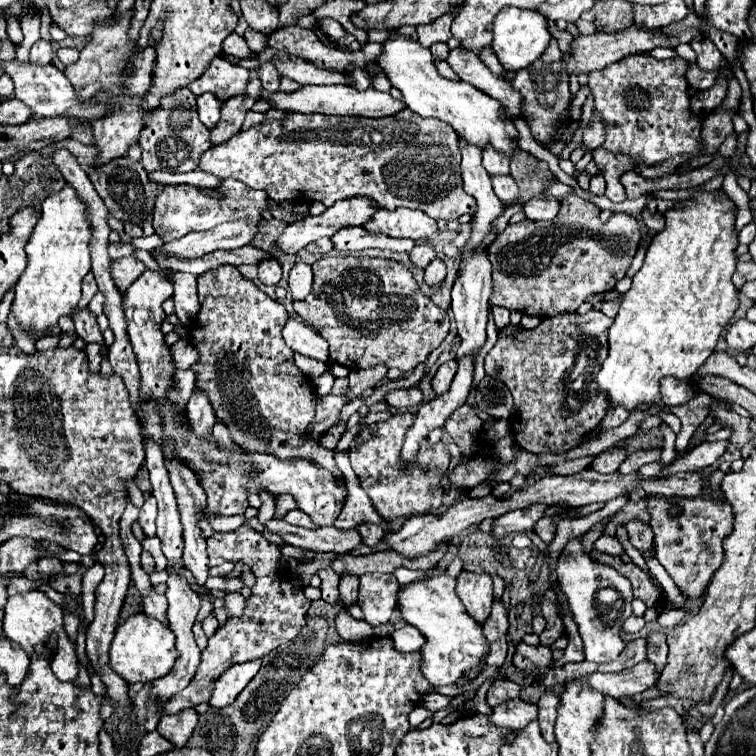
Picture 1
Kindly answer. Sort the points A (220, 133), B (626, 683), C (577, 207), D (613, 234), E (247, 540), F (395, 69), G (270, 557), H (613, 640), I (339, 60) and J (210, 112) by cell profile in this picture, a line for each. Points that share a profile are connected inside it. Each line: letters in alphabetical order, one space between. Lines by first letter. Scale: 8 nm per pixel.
A
B
C D
E G
F
H
I
J

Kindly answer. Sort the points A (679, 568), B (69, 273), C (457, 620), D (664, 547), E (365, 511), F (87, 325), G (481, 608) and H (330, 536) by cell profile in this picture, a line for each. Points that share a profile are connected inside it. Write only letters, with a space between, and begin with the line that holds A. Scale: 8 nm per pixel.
A D
B
C
E
F
G
H

